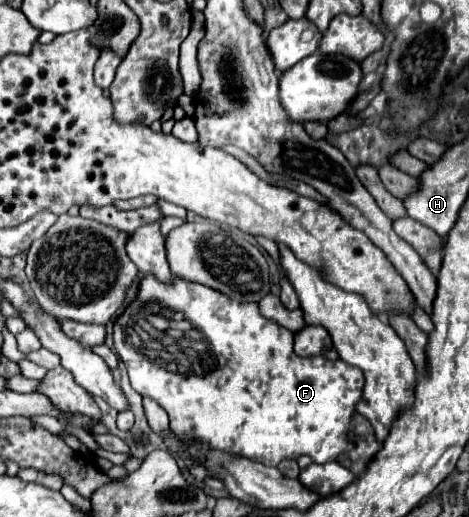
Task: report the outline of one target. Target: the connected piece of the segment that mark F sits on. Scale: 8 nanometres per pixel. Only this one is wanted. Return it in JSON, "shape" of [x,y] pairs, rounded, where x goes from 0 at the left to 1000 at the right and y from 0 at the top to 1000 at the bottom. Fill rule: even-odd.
{"shape":[[[307,534],[290,580],[243,623],[239,654],[243,654],[243,677],[252,681],[256,696],[269,704],[281,750],[299,766],[316,766],[316,770],[333,774],[358,797],[362,832],[384,851],[392,851],[397,859],[422,855],[435,867],[520,882],[520,886],[554,894],[563,901],[593,901],[601,890],[635,890],[644,882],[661,882],[665,894],[691,897],[691,894],[716,890],[733,874],[755,870],[755,855],[751,855],[755,820],[751,820],[751,809],[759,801],[755,781],[763,781],[763,774],[772,770],[772,750],[776,750],[772,716],[763,716],[755,708],[742,708],[729,696],[708,700],[708,696],[678,692],[678,689],[665,689],[665,692],[631,689],[627,677],[623,677],[623,642],[593,631],[593,627],[584,627],[580,619],[563,615],[554,607],[554,600],[550,600],[550,588],[542,588],[542,584],[507,584],[507,580],[482,576],[482,569],[473,569],[465,561],[452,561],[452,557],[418,549],[418,545],[397,545],[397,542],[384,542],[384,538],[371,538],[367,549],[345,549],[328,534]]]}

